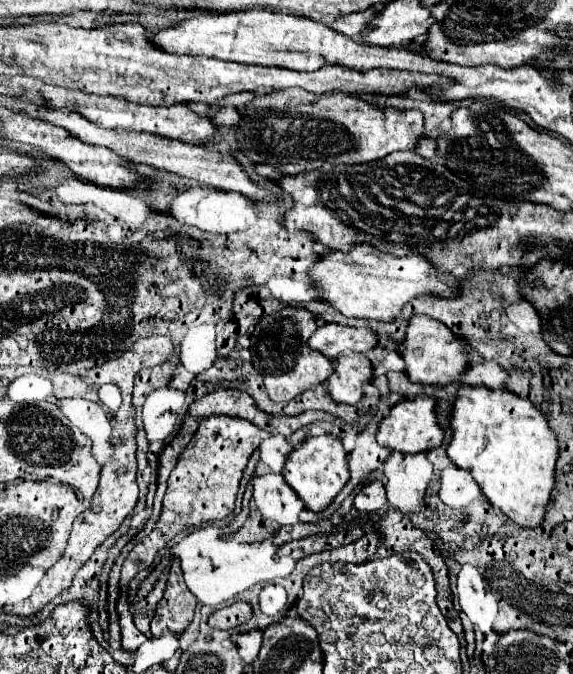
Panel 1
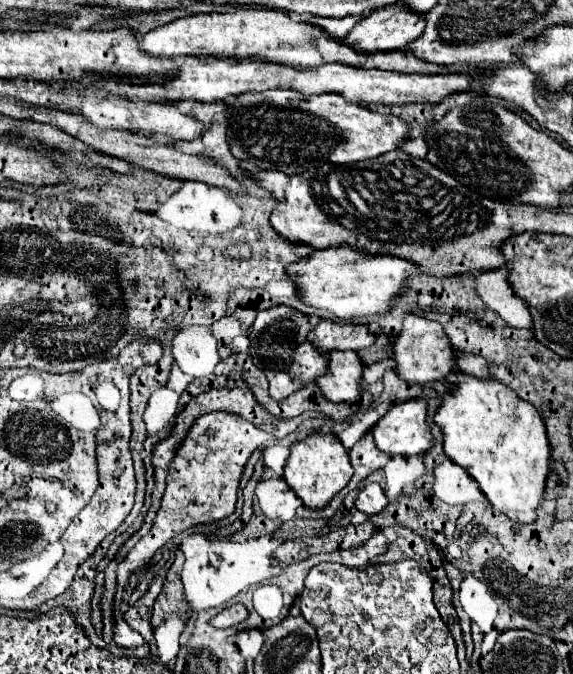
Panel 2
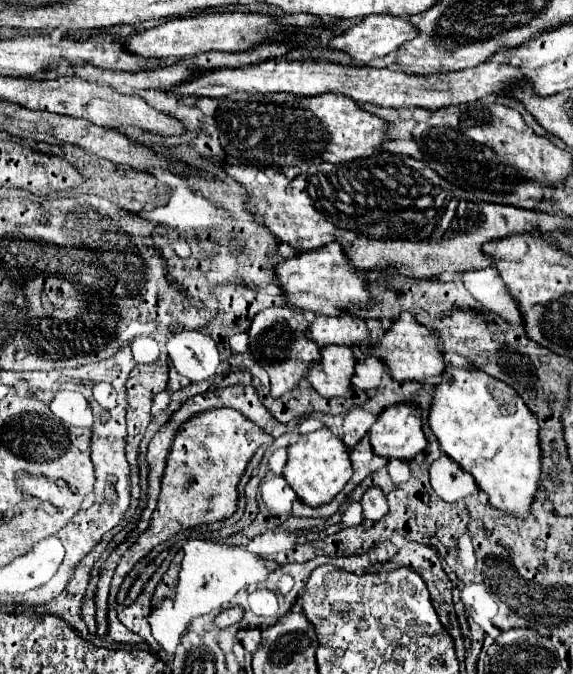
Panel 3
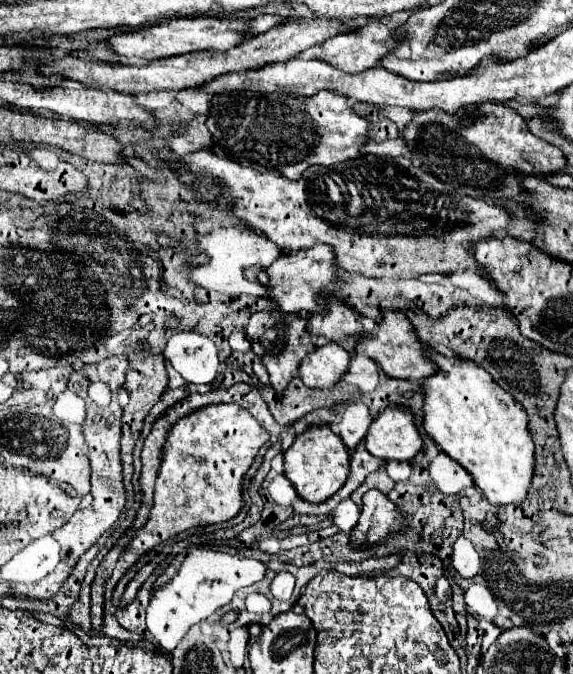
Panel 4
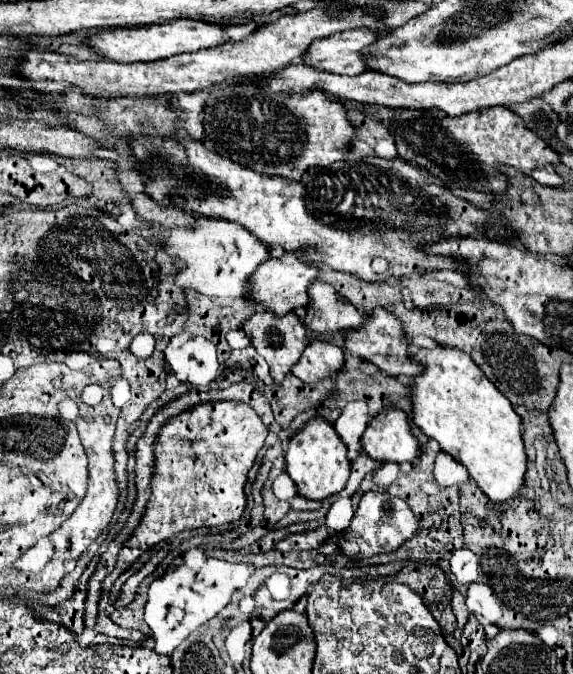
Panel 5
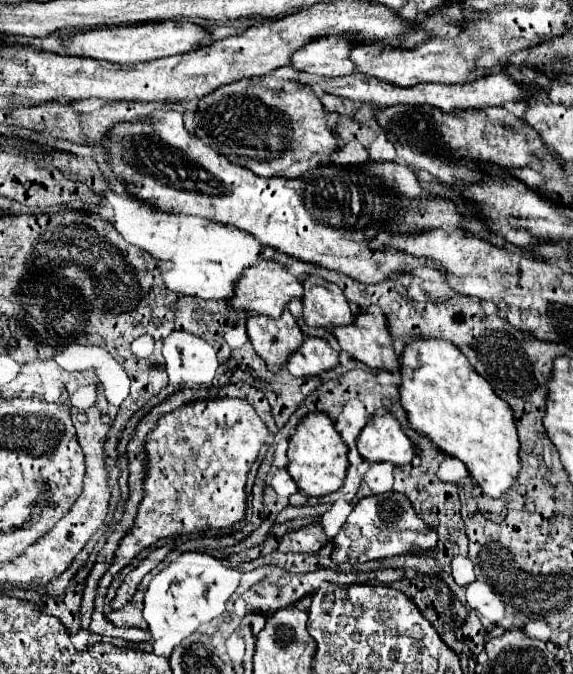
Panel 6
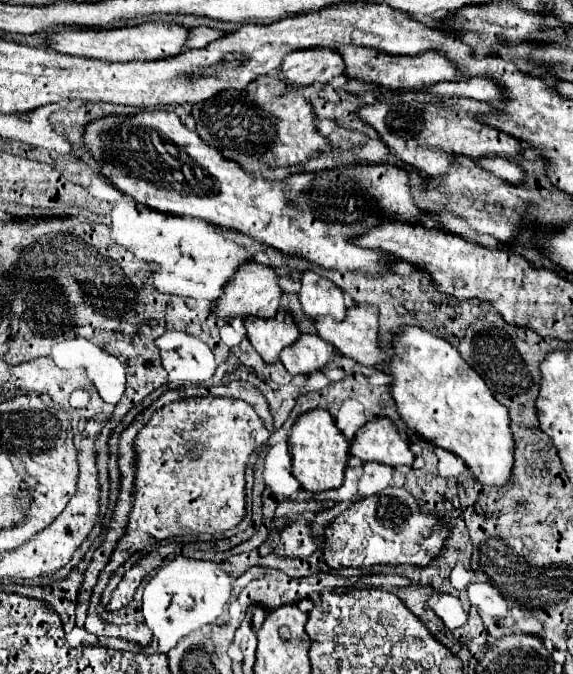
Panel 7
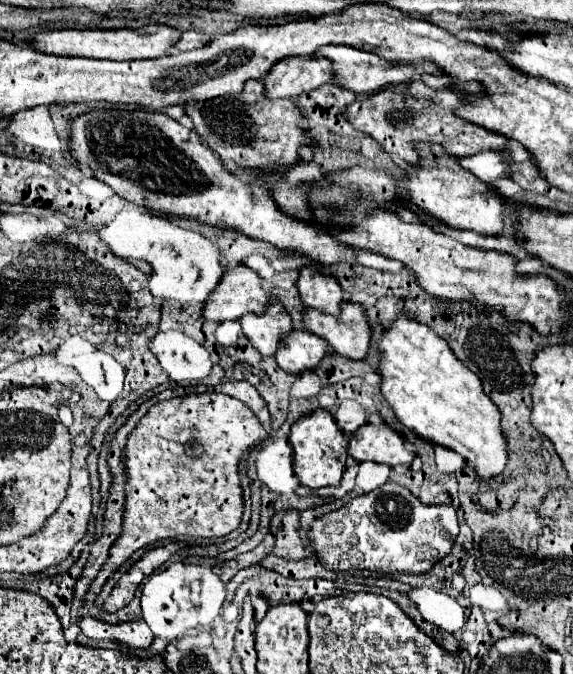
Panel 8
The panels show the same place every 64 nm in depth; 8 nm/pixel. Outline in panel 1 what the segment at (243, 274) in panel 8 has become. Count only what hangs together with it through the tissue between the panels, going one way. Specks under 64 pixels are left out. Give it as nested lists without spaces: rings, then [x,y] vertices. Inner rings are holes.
[[[370,244],[352,246],[348,252],[330,250],[320,256],[308,274],[314,282],[314,288],[320,292],[318,300],[326,302],[348,318],[392,322],[396,316],[400,316],[402,304],[414,300],[416,296],[428,296],[434,292],[438,296],[452,298],[458,292],[456,288],[440,282],[438,272],[428,260],[424,260],[424,256],[392,256]]]

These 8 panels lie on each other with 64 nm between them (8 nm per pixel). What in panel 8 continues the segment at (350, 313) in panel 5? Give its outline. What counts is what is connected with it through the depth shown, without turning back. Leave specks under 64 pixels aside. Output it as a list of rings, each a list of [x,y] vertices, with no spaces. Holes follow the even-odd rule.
[[[302,266],[296,286],[300,290],[300,300],[304,306],[332,316],[340,314],[342,288],[332,274],[322,274],[312,266]]]

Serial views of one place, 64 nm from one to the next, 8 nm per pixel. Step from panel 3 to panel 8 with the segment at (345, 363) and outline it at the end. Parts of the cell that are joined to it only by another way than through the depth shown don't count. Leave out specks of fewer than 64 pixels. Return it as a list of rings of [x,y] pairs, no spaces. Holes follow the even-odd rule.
[[[292,330],[282,336],[274,358],[276,364],[288,374],[300,374],[304,370],[316,368],[326,352],[328,344],[316,334],[310,334],[306,330]]]

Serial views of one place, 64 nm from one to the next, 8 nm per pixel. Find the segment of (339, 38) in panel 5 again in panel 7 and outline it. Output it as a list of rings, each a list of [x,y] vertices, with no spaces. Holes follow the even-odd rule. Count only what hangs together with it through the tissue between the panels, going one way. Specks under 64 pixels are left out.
[[[312,48],[304,52],[292,52],[282,60],[286,92],[290,88],[306,88],[314,84],[326,84],[334,76],[344,74],[344,62],[338,52],[328,48]]]

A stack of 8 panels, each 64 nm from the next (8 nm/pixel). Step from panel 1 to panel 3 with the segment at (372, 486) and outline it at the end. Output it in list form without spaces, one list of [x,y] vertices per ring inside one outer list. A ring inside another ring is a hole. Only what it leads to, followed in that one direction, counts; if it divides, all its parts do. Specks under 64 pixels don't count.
[[[370,488],[362,496],[362,508],[364,508],[364,522],[376,524],[388,514],[388,502],[380,488]]]

